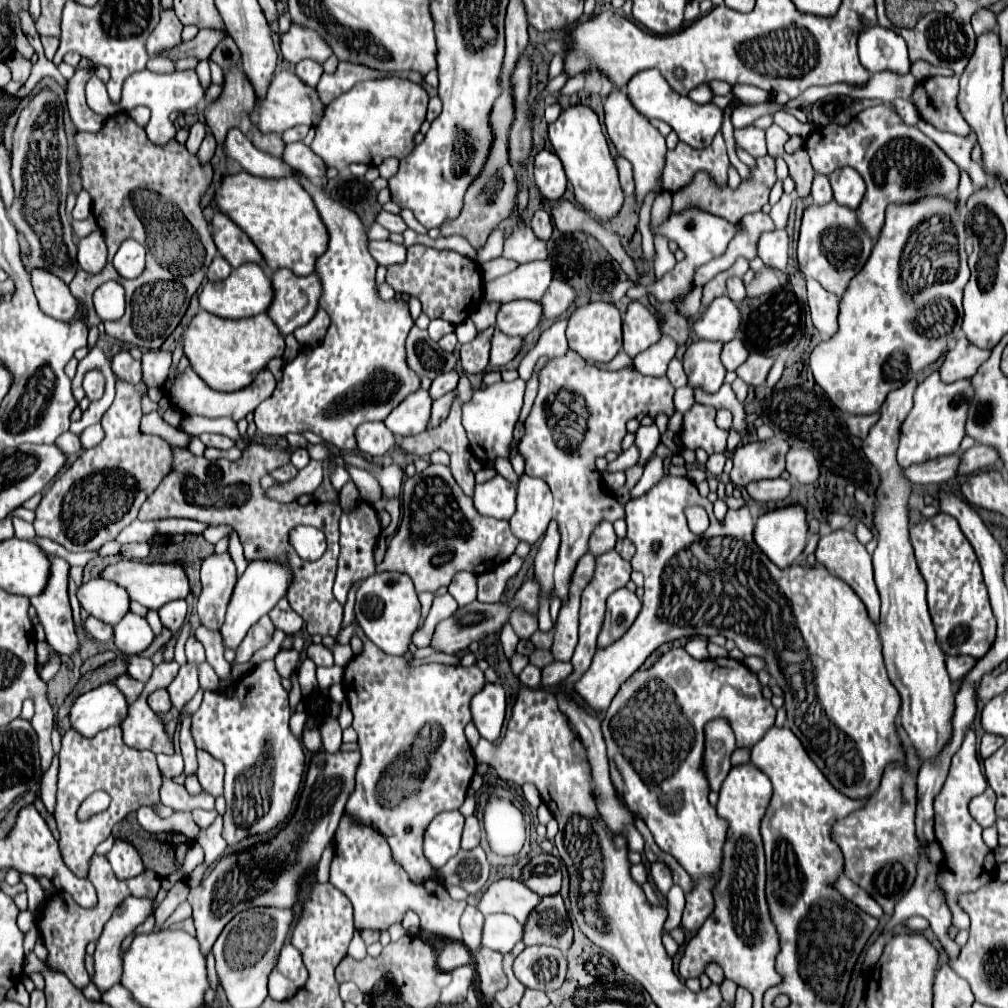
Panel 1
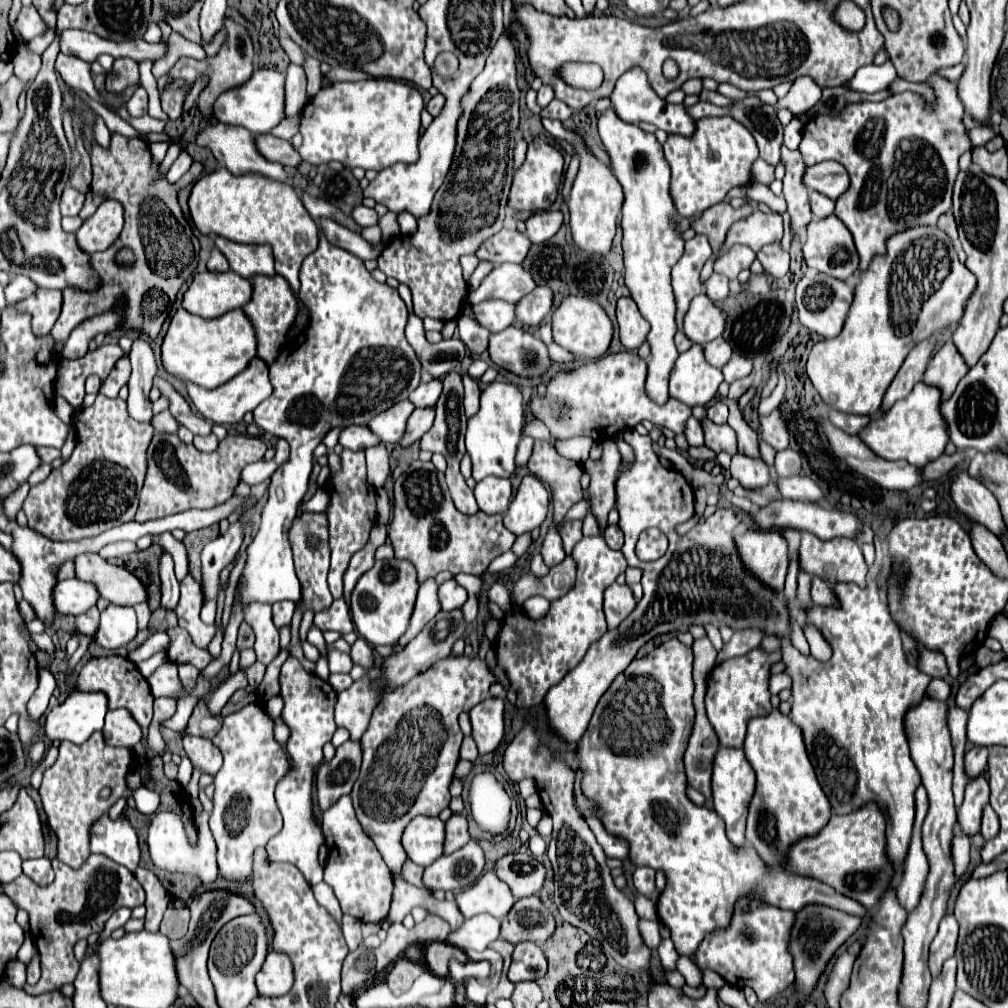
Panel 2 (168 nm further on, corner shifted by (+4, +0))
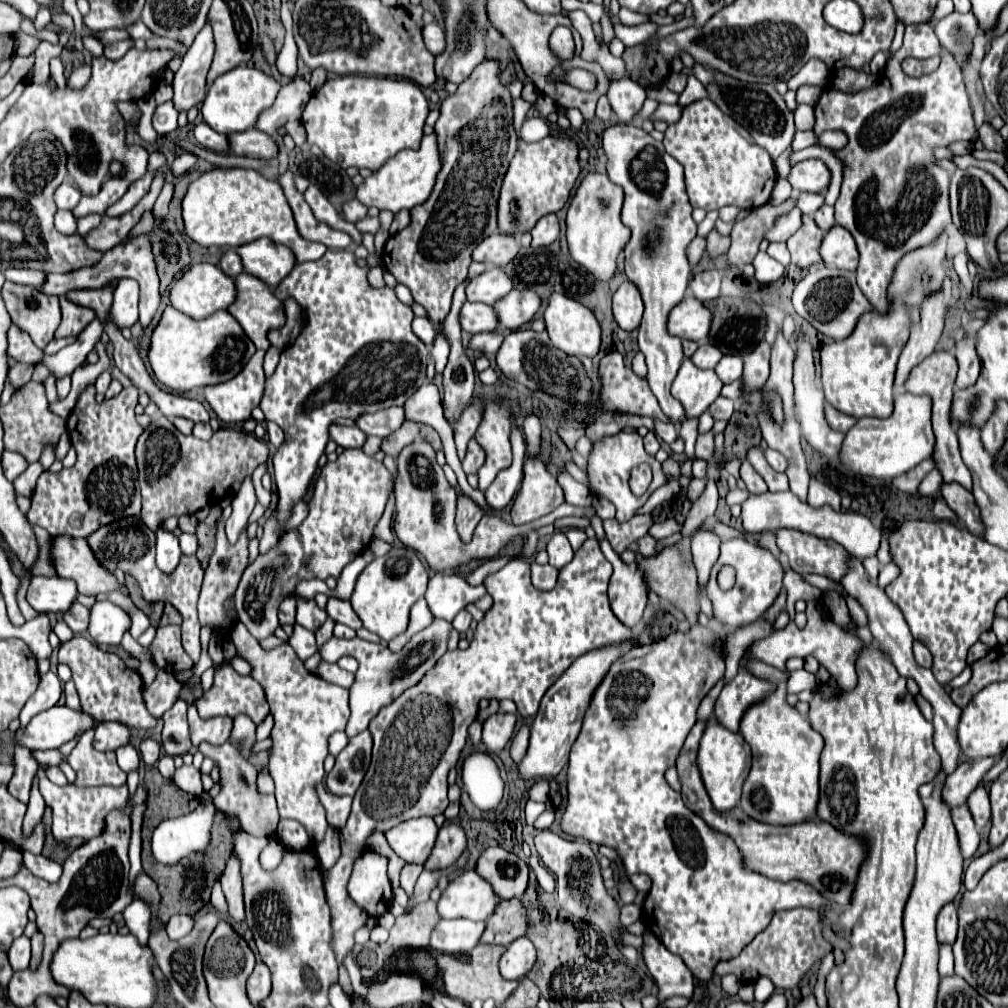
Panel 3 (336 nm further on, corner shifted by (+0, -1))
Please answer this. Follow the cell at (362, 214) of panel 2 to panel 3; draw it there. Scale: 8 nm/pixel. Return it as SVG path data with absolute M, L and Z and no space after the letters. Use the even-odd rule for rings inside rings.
M348 201L346 205L344 205L344 217L346 217L346 221L350 221L350 223L358 223L360 219L364 219L364 217L368 217L368 207L366 205L362 205L360 201Z

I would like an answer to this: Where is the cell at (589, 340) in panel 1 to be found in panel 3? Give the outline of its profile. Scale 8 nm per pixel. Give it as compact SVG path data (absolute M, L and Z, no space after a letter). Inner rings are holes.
M552 293L550 301L548 301L548 307L544 311L544 321L546 321L546 331L548 331L554 347L558 347L564 353L574 355L574 357L580 357L580 355L594 357L594 355L598 355L602 329L600 329L598 319L594 317L594 313L586 305L574 301L566 295Z

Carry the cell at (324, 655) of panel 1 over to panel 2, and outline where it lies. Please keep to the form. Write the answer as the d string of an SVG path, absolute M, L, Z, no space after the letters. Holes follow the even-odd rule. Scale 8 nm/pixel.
M310 626L310 630L308 630L308 642L310 644L314 644L316 648L320 648L320 654L324 656L324 650L326 650L326 642L324 642L324 638L322 638L322 630L318 628L318 626Z

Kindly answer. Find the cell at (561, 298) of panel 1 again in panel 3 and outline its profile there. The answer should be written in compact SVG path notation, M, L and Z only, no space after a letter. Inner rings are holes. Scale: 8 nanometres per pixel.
M514 289L508 293L502 301L494 305L500 327L506 329L520 329L528 323L532 323L534 315L538 313L542 301L532 289Z

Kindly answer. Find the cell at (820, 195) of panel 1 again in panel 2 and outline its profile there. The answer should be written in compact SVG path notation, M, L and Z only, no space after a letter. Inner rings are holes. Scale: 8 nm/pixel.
M810 192L810 206L812 206L814 218L818 218L818 220L834 214L834 200L830 200L818 192Z

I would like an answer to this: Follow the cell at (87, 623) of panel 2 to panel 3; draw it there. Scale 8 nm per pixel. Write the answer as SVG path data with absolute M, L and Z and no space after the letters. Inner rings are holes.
M76 601L76 603L70 607L70 611L66 611L64 621L66 621L66 625L74 631L74 635L82 635L82 633L86 633L86 625L88 625L88 621L90 621L90 609L84 607L84 605L80 605L80 603Z

